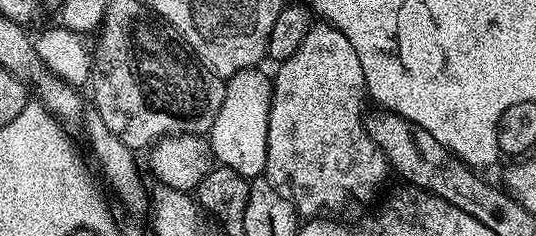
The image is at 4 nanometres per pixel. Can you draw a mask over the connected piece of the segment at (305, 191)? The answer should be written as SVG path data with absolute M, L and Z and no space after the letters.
M323 21L313 22L310 33L298 45L298 53L294 57L283 60L272 79L272 104L268 114L268 142L263 148L264 171L263 174L268 184L278 189L292 200L296 207L296 214L300 217L344 217L340 215L356 215L360 211L360 203L368 203L376 195L376 190L384 183L384 174L389 174L388 158L378 149L376 142L370 137L368 124L366 122L366 110L364 111L364 99L366 103L366 88L364 86L364 74L362 73L362 61L358 61L358 53L354 53L354 45L337 27L331 27Z

